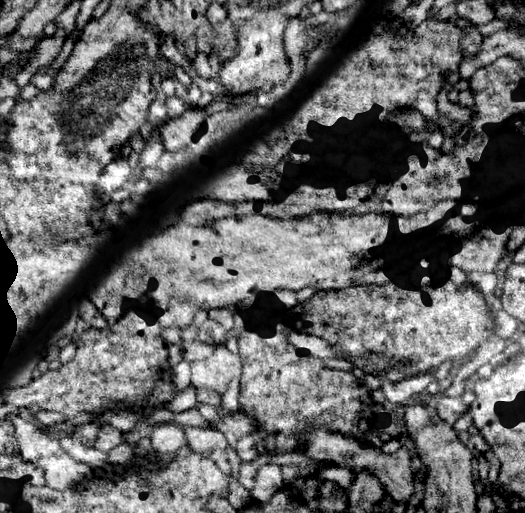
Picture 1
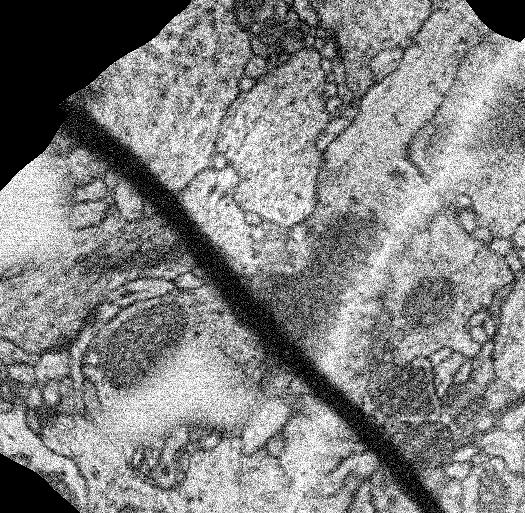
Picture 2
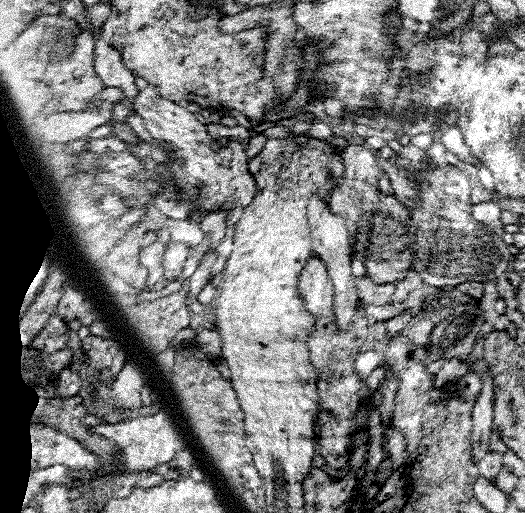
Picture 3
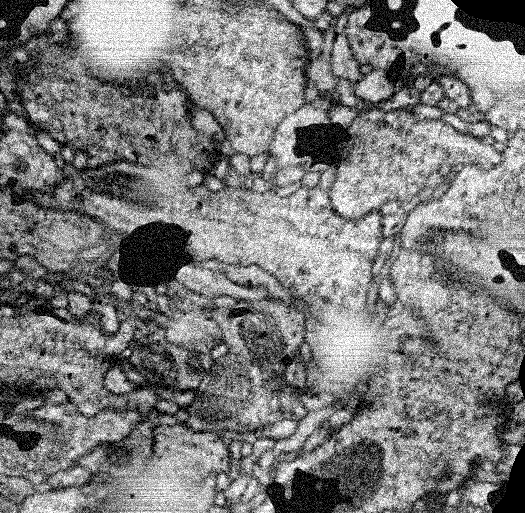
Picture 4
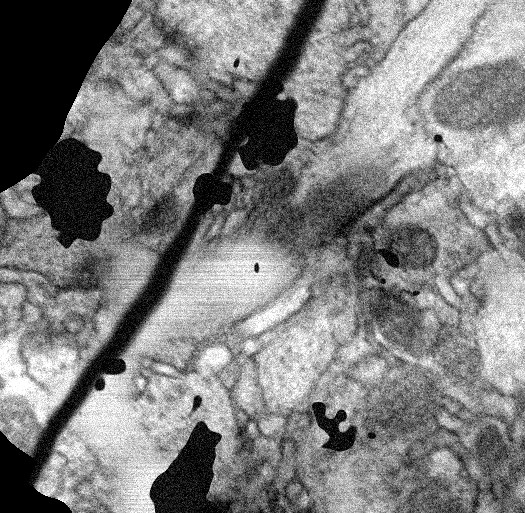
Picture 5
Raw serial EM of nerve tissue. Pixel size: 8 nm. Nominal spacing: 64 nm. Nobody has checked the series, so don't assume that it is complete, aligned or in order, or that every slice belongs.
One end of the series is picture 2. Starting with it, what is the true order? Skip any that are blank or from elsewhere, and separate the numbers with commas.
2, 5, 4, 1, 3

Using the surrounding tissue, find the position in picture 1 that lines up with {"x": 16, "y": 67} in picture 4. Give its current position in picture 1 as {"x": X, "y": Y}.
{"x": 499, "y": 344}

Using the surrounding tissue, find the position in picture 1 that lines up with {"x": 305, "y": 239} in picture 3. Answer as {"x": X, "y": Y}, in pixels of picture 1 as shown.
{"x": 175, "y": 231}

